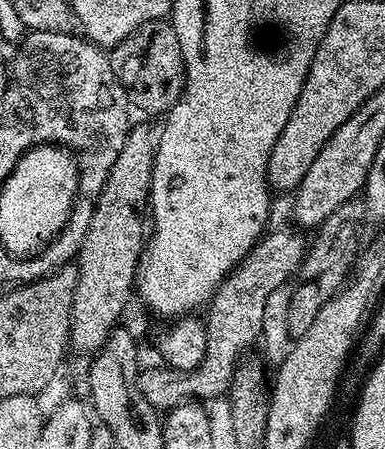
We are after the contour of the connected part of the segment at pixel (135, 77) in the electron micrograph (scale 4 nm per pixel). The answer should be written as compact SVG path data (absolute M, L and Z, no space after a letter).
M157 19L141 25L136 32L129 34L110 51L109 63L115 72L130 107L158 114L168 113L185 90L185 65L182 48L173 26L164 19Z

